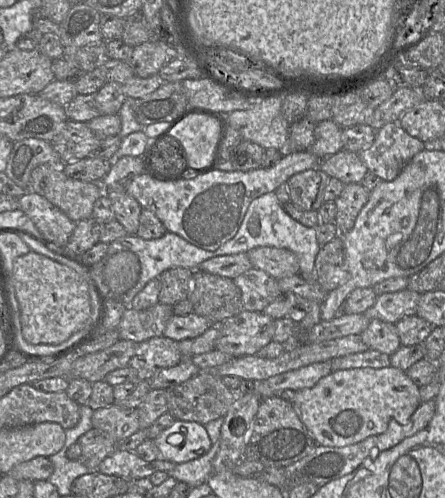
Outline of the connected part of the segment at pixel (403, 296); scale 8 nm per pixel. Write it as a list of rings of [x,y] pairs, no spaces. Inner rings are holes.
[[[408,288],[379,295],[373,306],[363,314],[370,320],[379,319],[395,324],[399,320],[416,315],[420,293]]]

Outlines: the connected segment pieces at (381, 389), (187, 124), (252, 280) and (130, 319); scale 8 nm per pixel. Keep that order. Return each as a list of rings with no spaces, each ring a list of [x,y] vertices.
[[[360,367],[331,372],[313,387],[298,390],[292,404],[302,423],[319,445],[342,447],[384,433],[393,424],[403,425],[409,422],[422,403],[419,390],[406,371],[396,367]]]
[[[190,114],[171,127],[166,137],[177,138],[185,148],[188,164],[201,168],[210,164],[219,132],[218,121],[203,114]]]
[[[250,268],[233,282],[240,290],[242,307],[246,311],[262,312],[281,294],[278,280],[257,268]]]
[[[160,302],[144,310],[126,307],[117,327],[119,338],[140,343],[161,337],[173,315],[172,306]]]

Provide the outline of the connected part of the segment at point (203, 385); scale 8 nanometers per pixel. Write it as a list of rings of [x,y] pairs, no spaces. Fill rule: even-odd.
[[[202,372],[180,384],[167,388],[167,410],[175,420],[206,425],[210,421],[225,417],[237,398],[237,394],[226,387],[222,377]]]

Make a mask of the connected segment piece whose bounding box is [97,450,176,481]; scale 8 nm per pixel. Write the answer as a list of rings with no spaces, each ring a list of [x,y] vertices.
[[[116,450],[102,461],[97,471],[105,475],[135,481],[149,478],[157,471],[169,473],[175,465],[175,463],[163,459],[147,462],[141,459],[136,452]]]

